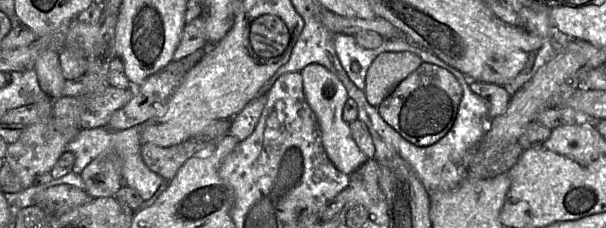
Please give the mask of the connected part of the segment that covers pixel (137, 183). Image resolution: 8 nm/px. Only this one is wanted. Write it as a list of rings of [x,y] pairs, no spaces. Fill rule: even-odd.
[[[137,125],[134,127],[131,127],[129,129],[121,130],[121,131],[114,131],[107,126],[105,127],[96,127],[92,129],[83,129],[79,134],[67,145],[67,151],[73,152],[75,155],[75,163],[74,163],[74,168],[73,170],[77,173],[81,173],[82,170],[93,160],[95,159],[98,155],[103,153],[104,151],[114,151],[122,159],[122,177],[124,180],[124,184],[134,188],[135,190],[138,191],[140,196],[144,201],[149,200],[155,192],[158,190],[161,184],[164,182],[168,183],[167,181],[164,180],[160,175],[157,173],[151,171],[147,165],[144,163],[142,156],[141,156],[141,147],[142,147],[142,142],[141,142],[141,135],[140,135],[140,128],[141,125]]]

